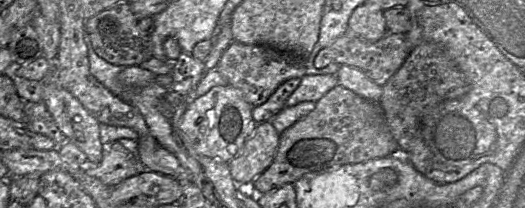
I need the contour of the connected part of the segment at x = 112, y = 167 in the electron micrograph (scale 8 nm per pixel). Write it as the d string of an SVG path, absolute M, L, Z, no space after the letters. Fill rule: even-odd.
M104 146L103 157L98 165L90 163L85 167L88 175L108 186L116 186L133 176L148 172L138 157L127 157L110 146Z

